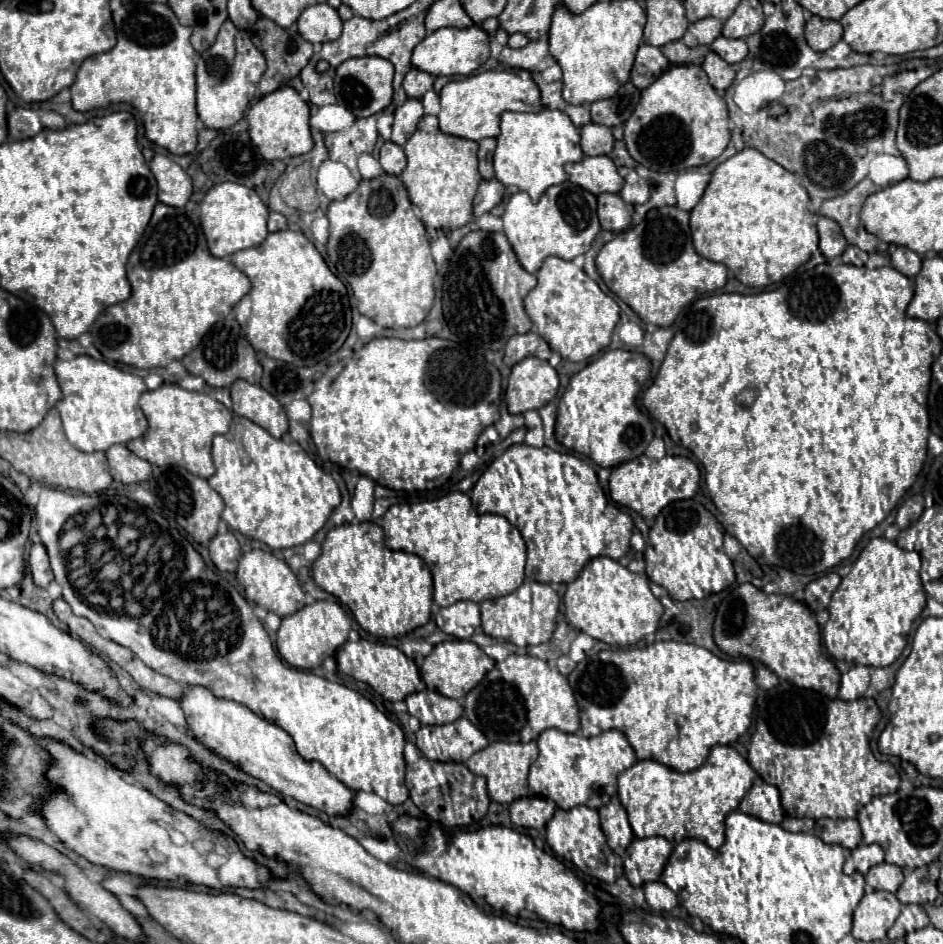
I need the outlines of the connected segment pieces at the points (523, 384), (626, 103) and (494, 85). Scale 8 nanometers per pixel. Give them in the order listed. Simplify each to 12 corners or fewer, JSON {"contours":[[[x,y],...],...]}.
{"contours":[[[536,356],[512,368],[510,414],[558,394],[558,372]],[[632,82],[590,106],[592,122],[624,124],[640,100]],[[490,70],[448,82],[440,130],[496,138],[506,110],[540,112],[530,76]]]}

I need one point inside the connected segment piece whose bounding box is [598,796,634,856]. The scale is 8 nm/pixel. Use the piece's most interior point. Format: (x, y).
(614, 819)

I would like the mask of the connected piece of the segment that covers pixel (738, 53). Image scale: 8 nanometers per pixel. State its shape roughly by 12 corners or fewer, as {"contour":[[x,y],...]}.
{"contour":[[718,36],[710,46],[728,64],[748,54],[744,40]]}

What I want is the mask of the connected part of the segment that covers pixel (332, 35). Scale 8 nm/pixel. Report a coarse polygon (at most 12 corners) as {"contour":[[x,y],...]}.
{"contour":[[314,4],[300,14],[298,30],[324,44],[342,34],[332,6]]}

